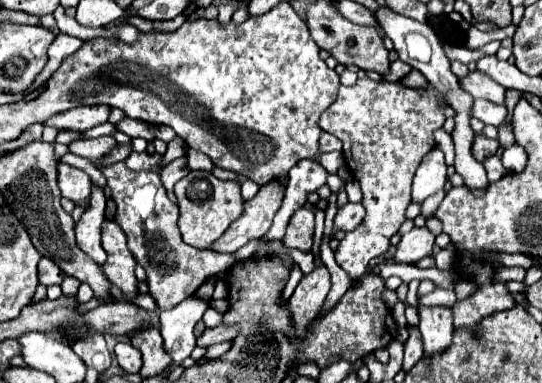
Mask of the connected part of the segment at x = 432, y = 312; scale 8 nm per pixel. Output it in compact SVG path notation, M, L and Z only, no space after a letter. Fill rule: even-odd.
M420 307L420 335L424 343L424 355L432 357L446 351L452 345L452 309L448 307Z

